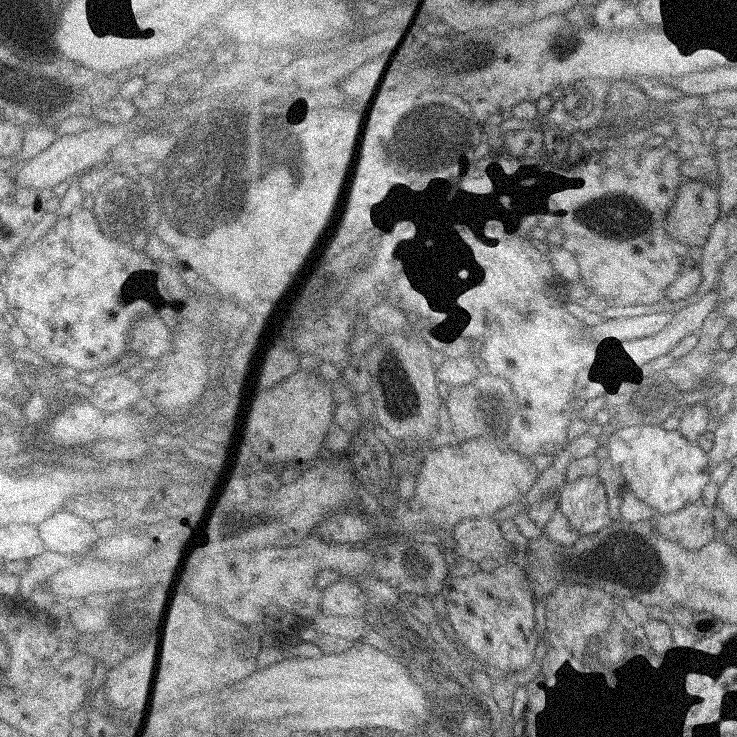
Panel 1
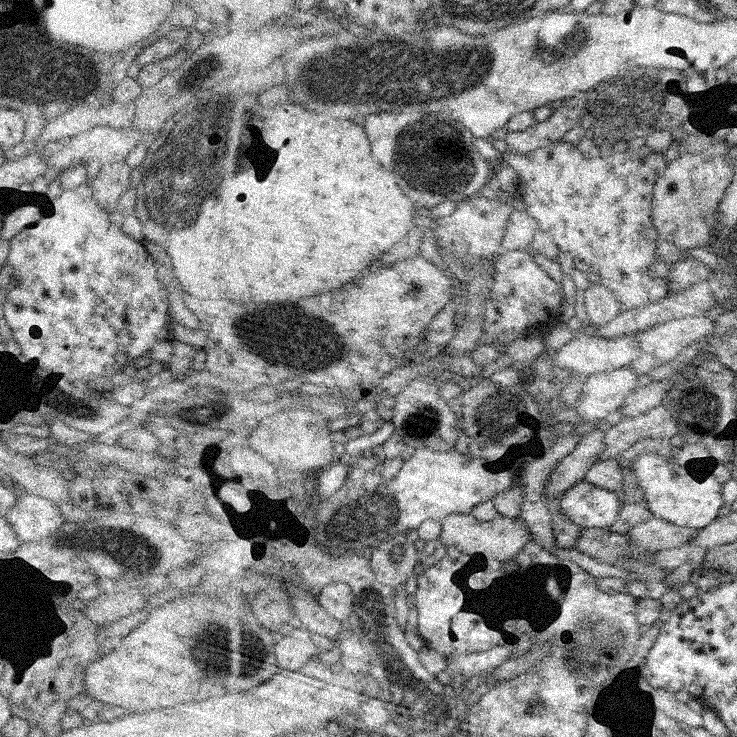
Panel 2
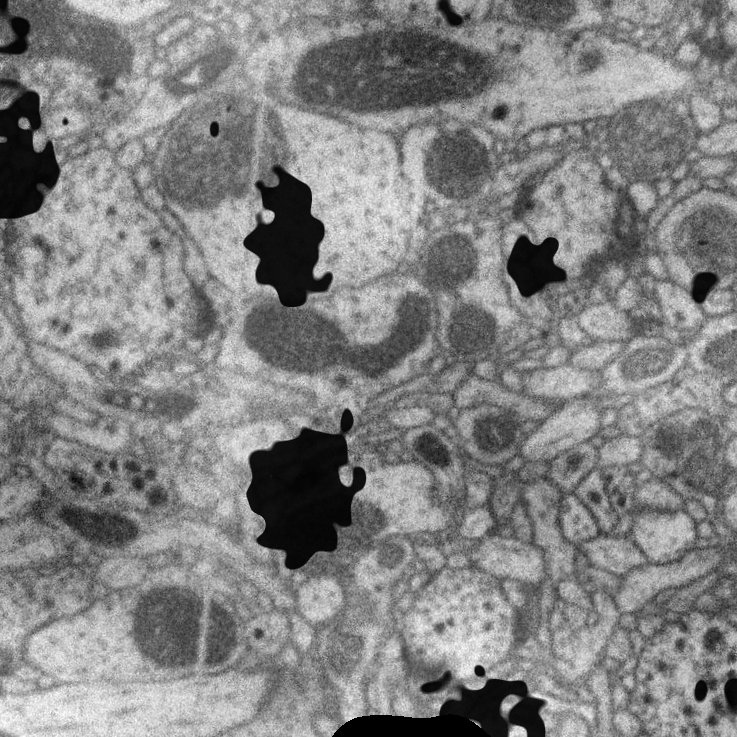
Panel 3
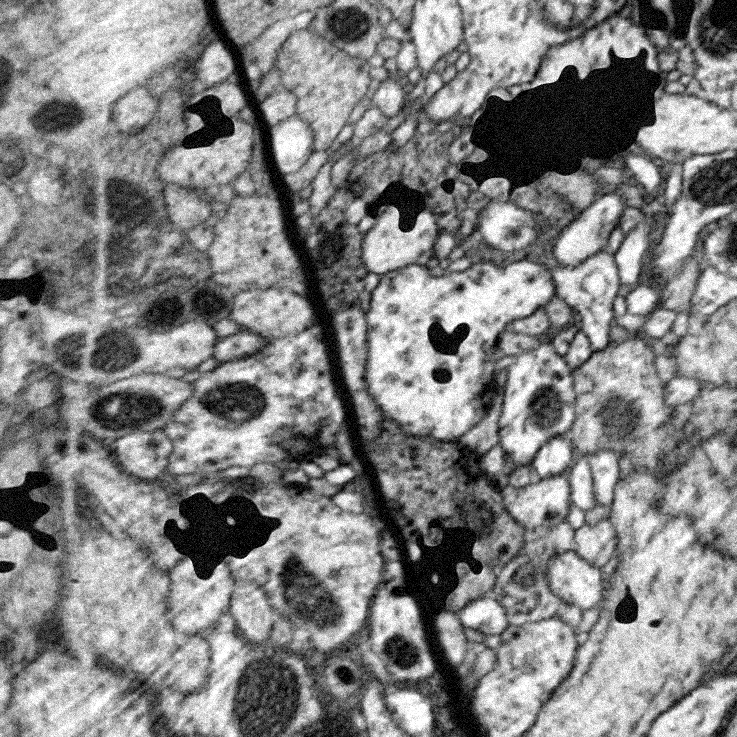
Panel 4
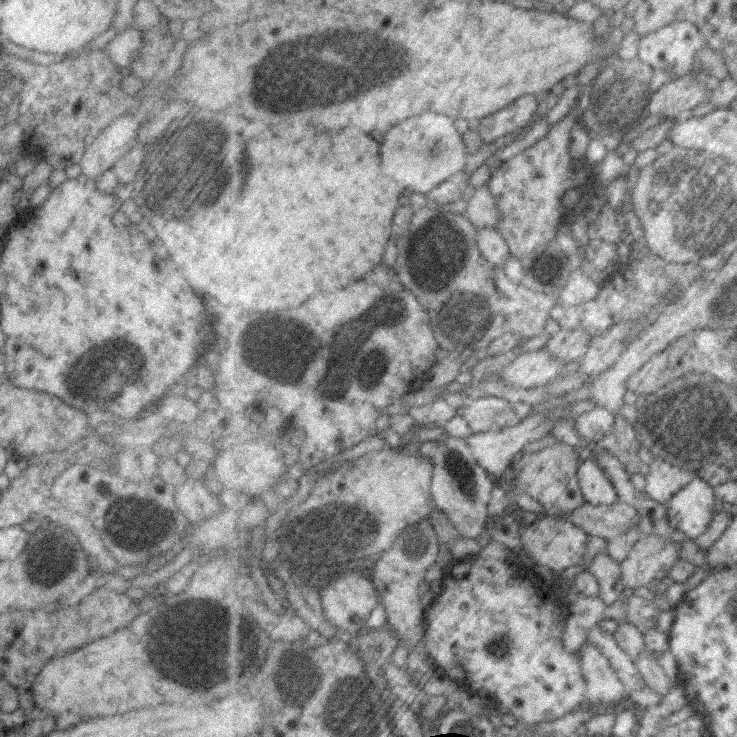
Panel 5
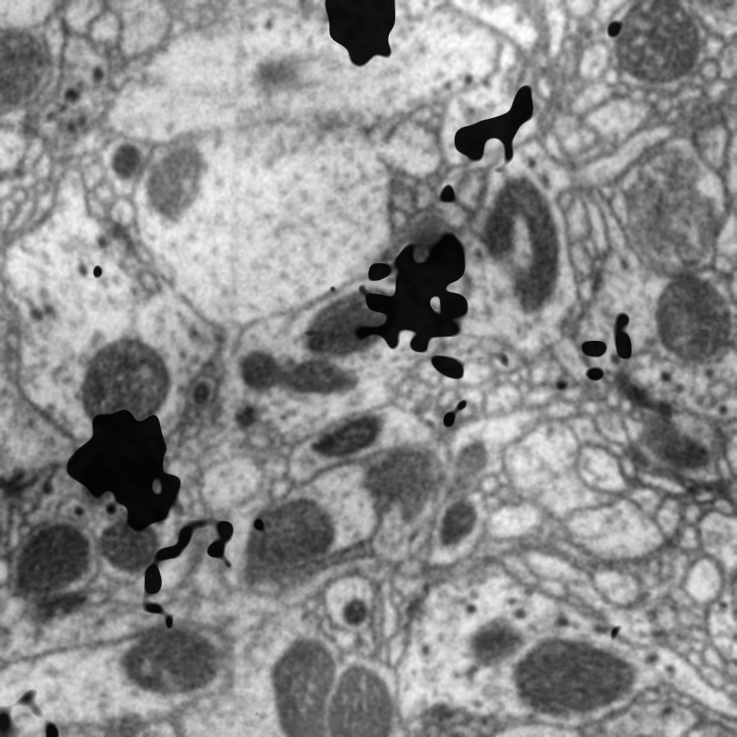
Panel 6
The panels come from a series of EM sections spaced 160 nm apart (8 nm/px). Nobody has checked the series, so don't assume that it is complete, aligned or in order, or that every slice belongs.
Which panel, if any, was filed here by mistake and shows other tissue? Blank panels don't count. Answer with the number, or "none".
4

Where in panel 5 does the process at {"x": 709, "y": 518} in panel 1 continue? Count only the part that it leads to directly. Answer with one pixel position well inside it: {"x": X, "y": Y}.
{"x": 609, "y": 522}

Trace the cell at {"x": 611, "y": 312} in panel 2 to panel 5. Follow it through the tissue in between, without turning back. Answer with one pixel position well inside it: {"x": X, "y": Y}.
{"x": 579, "y": 289}

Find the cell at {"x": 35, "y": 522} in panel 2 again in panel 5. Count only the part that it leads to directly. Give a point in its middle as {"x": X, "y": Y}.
{"x": 7, "y": 543}

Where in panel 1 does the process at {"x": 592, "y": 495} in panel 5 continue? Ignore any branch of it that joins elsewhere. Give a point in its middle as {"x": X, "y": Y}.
{"x": 587, "y": 503}

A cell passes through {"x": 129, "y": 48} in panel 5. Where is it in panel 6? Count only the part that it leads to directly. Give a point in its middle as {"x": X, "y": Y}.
{"x": 104, "y": 32}

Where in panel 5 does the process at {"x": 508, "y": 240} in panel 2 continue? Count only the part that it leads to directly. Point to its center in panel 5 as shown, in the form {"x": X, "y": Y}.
{"x": 482, "y": 211}

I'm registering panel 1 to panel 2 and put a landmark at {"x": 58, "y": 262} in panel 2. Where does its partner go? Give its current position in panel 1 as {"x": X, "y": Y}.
{"x": 67, "y": 266}

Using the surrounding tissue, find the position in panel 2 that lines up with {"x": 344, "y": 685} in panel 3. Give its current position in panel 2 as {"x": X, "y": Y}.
{"x": 364, "y": 686}

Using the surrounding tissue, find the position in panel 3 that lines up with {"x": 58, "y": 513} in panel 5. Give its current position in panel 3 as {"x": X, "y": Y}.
{"x": 44, "y": 478}

